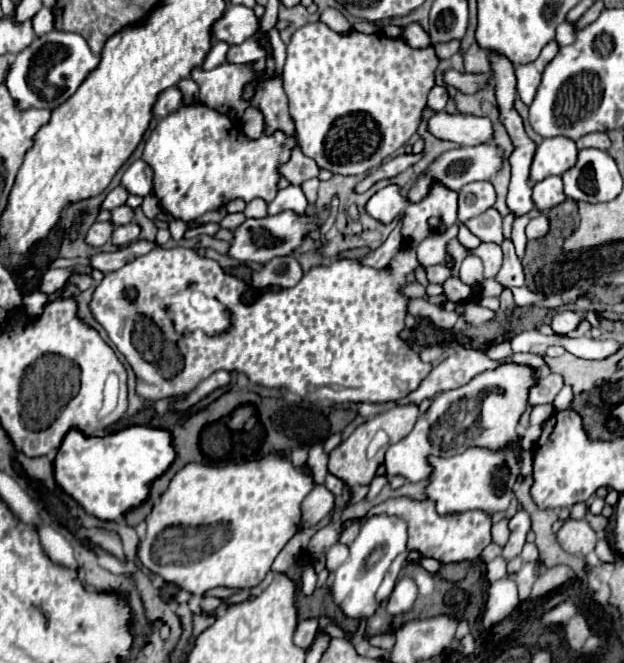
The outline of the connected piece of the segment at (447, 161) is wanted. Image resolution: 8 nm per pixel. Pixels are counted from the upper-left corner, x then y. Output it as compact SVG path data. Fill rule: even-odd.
M482 143L482 145L474 145L474 147L458 147L458 149L450 149L446 153L442 153L440 157L436 157L422 173L418 173L408 189L408 201L410 203L418 203L422 201L430 189L432 183L440 183L450 191L460 191L464 185L472 183L472 181L490 181L500 169L502 169L502 161L504 161L504 153L494 145L494 143Z

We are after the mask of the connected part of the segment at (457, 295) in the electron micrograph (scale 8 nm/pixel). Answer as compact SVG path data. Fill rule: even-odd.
M448 277L444 283L444 293L450 301L458 301L458 303L464 303L464 301L472 301L472 299L478 299L480 291L478 287L470 287L466 283L460 281L460 277Z

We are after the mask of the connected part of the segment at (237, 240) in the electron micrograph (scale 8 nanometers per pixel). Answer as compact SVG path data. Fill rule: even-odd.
M280 213L276 217L264 217L264 219L246 219L240 229L234 231L234 241L230 247L230 257L238 261L254 261L254 263L266 263L272 257L292 255L296 247L304 243L304 237L310 229L318 225L316 217L296 217L296 213Z

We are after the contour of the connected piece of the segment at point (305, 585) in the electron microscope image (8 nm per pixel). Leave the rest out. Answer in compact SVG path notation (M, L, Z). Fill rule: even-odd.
M308 565L308 567L304 569L304 573L302 573L302 591L304 591L306 595L310 595L310 593L314 591L314 587L316 587L316 579L318 579L318 575L316 575L314 567Z

